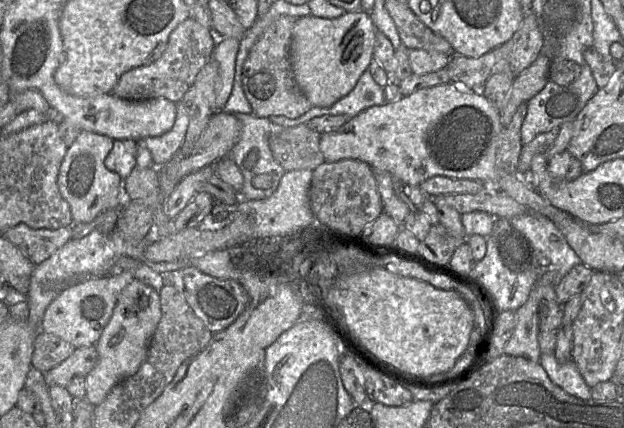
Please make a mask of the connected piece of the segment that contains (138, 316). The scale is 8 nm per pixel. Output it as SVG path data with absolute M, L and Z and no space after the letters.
M134 278L118 295L112 316L99 340L94 344L98 361L93 370L86 376L84 399L93 406L100 404L116 384L138 371L147 357L151 338L160 319L159 293L154 288Z

